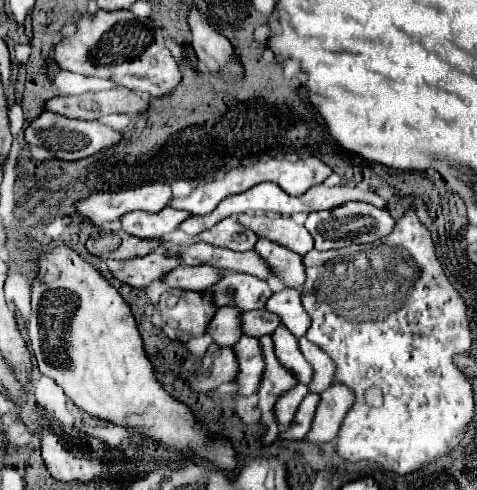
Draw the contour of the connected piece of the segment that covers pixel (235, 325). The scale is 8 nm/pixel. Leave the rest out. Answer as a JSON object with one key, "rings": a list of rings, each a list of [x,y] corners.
{"rings":[[[232,305],[220,307],[212,323],[208,325],[208,335],[212,335],[212,339],[218,345],[234,345],[242,337],[240,315],[242,311],[238,307],[232,307]]]}

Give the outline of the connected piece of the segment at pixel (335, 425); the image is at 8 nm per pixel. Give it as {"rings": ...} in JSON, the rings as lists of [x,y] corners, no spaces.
{"rings":[[[332,383],[320,397],[322,399],[316,409],[312,429],[306,435],[306,439],[312,443],[332,441],[338,435],[346,413],[354,405],[354,393],[344,383]]]}

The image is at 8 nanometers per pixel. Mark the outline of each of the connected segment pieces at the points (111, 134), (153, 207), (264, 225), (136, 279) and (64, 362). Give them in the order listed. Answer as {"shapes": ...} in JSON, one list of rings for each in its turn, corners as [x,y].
{"shapes":[[[[44,111],[38,119],[34,119],[28,129],[26,129],[26,141],[32,147],[44,147],[48,149],[54,157],[58,159],[66,159],[66,161],[78,161],[78,159],[86,159],[96,155],[102,149],[114,147],[122,141],[122,133],[102,125],[100,121],[82,121],[82,119],[68,119],[64,115],[52,113],[52,111]]],[[[150,183],[118,193],[94,193],[78,203],[78,213],[82,219],[96,225],[116,221],[130,211],[158,213],[172,201],[172,189],[164,183]]],[[[240,215],[240,223],[252,229],[260,237],[268,237],[292,251],[306,255],[314,249],[314,239],[304,225],[298,225],[292,217],[268,217],[268,215]]],[[[158,247],[154,253],[150,253],[146,257],[136,257],[132,261],[124,261],[124,269],[116,271],[114,277],[132,287],[146,289],[154,281],[164,281],[164,277],[180,263],[182,261],[178,257],[170,257],[164,253],[162,247]]],[[[58,245],[38,257],[38,273],[32,281],[32,311],[28,319],[28,337],[30,351],[36,357],[40,373],[52,377],[64,389],[64,393],[86,413],[112,421],[116,425],[136,427],[148,437],[164,441],[166,445],[176,449],[196,447],[198,455],[212,459],[220,469],[234,469],[234,451],[220,441],[210,443],[204,431],[194,427],[194,417],[190,409],[170,397],[156,381],[152,363],[144,353],[136,321],[126,301],[108,283],[108,279],[100,275],[94,265],[90,265],[68,245]]]]}

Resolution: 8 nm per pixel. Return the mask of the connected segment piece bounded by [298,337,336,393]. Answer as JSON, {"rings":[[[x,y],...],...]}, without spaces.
{"rings":[[[300,337],[298,343],[300,343],[302,355],[304,355],[306,361],[314,367],[314,379],[312,379],[312,383],[308,385],[308,389],[310,389],[312,393],[322,393],[322,391],[332,383],[332,379],[334,379],[334,375],[336,375],[336,365],[334,365],[334,361],[332,361],[318,345],[314,345],[314,343],[308,341],[306,337]]]}

